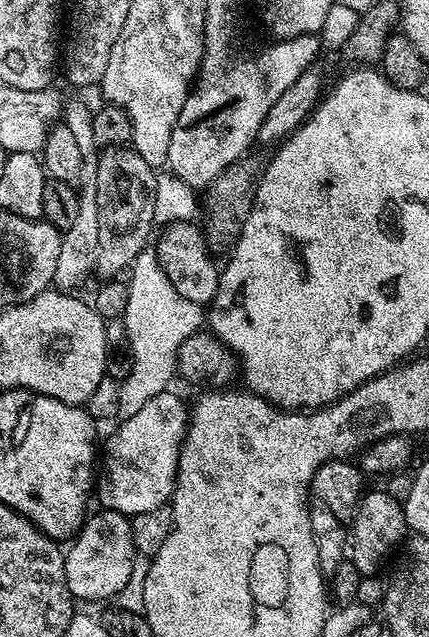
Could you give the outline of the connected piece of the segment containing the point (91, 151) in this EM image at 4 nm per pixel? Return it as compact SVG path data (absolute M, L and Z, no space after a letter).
M73 99L72 102L65 104L62 119L64 126L70 129L74 136L75 144L78 145L79 155L82 157L82 165L76 176L77 183L77 213L72 225L63 230L61 234L60 247L58 253L58 262L55 265L55 277L53 286L57 290L72 291L88 273L95 270L99 222L98 222L98 161L100 160L100 146L94 137L93 112L88 110L86 105L79 99Z

